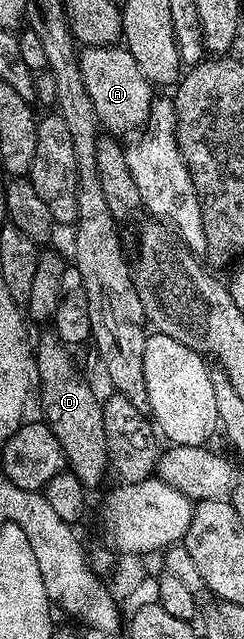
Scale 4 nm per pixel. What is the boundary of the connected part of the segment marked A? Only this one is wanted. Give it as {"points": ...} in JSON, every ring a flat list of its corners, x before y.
{"points":[[122,45,88,46,78,55,81,80,85,82,85,92,93,102,100,127,107,126,112,135,123,136,126,130,138,131,146,127,151,116,153,101,152,83,137,68,137,60]]}

